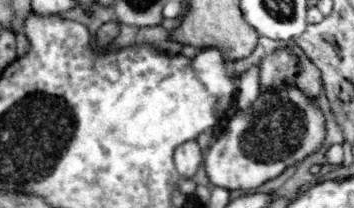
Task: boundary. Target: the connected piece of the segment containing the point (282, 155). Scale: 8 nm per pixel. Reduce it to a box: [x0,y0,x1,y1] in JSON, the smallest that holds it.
[205,84,325,190]

